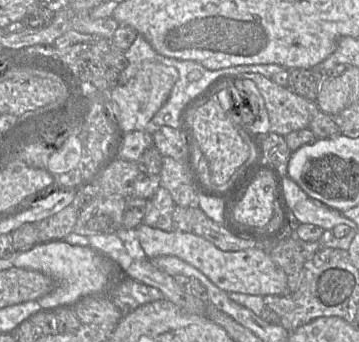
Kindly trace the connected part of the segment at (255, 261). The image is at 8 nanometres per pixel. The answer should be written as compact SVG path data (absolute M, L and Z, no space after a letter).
M141 223L137 228L139 245L150 259L160 256L175 256L202 272L221 290L248 295L287 294L287 276L264 248L249 248L240 251L222 251L207 239L179 230L163 231Z

